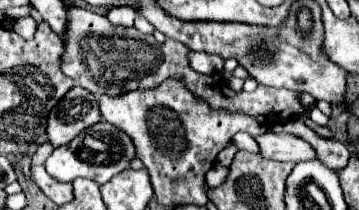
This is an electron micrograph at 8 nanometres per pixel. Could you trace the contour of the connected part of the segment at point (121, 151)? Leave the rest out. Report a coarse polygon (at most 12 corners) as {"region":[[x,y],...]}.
{"region":[[100,120],[54,148],[46,172],[102,186],[136,158],[136,146]]}

